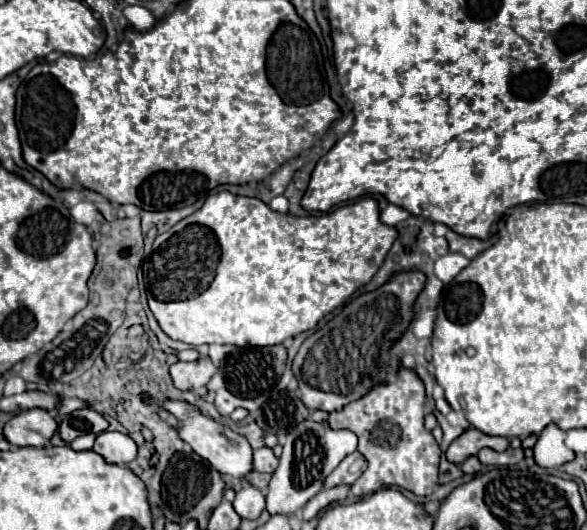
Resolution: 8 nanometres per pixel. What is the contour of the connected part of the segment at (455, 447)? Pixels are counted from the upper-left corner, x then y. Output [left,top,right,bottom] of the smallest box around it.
[446,430,508,466]

